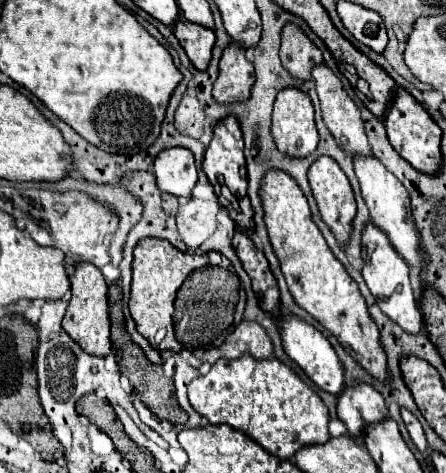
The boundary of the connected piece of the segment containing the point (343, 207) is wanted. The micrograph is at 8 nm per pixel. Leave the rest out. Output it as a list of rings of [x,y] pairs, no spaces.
[[[320,156],[308,168],[308,182],[322,220],[330,226],[340,242],[346,242],[356,216],[356,202],[346,174],[334,158]]]

